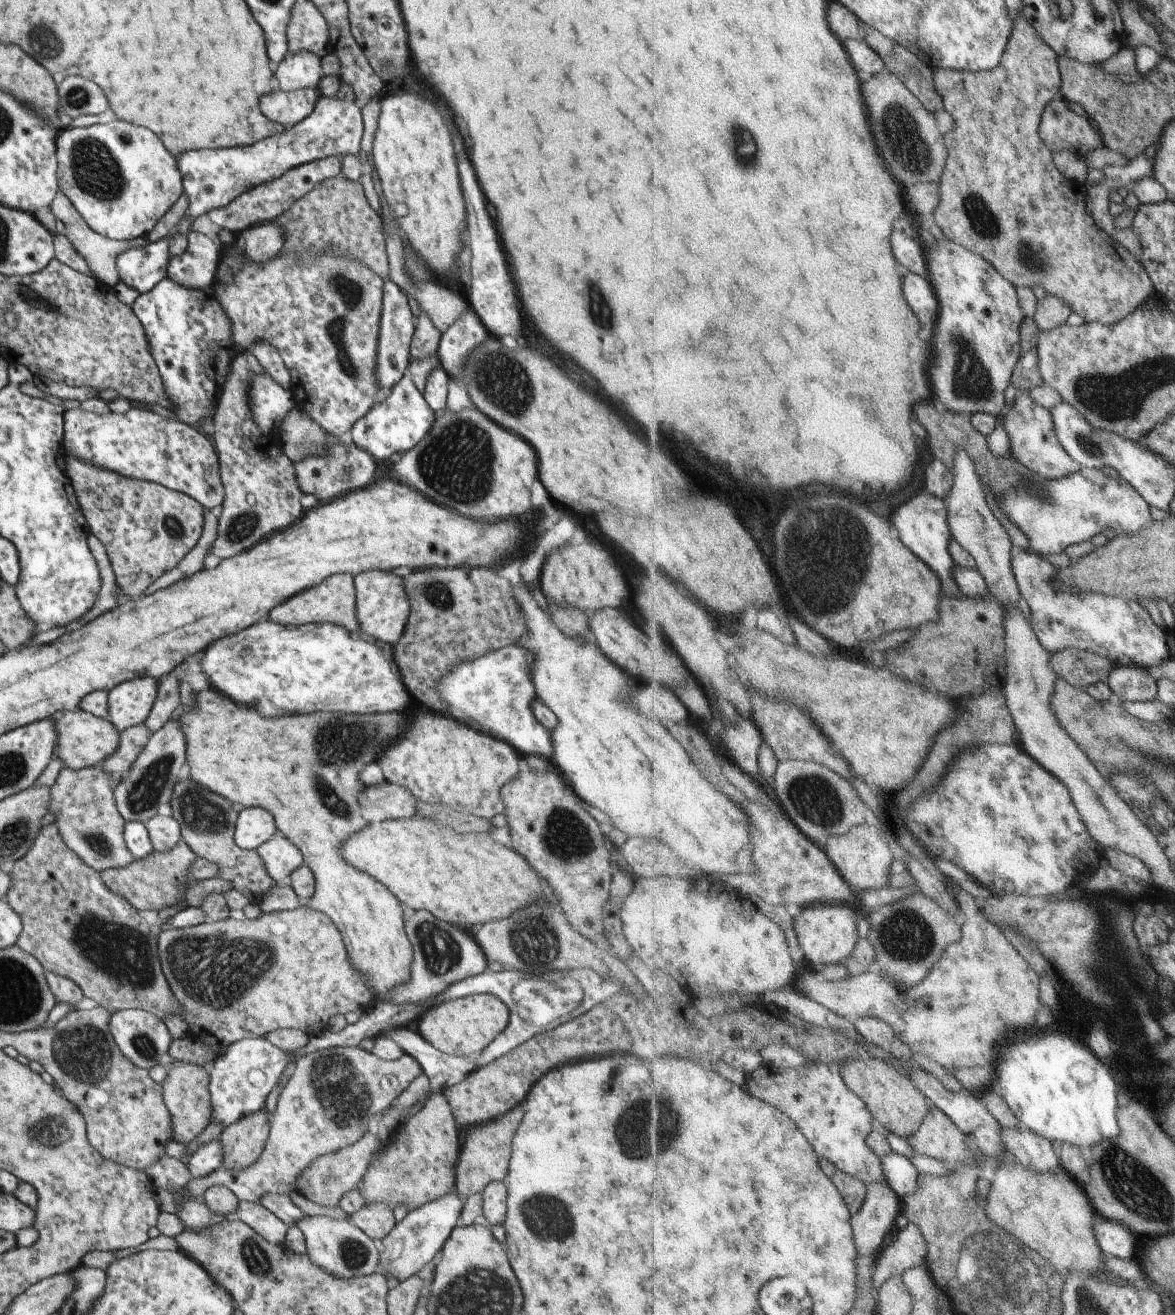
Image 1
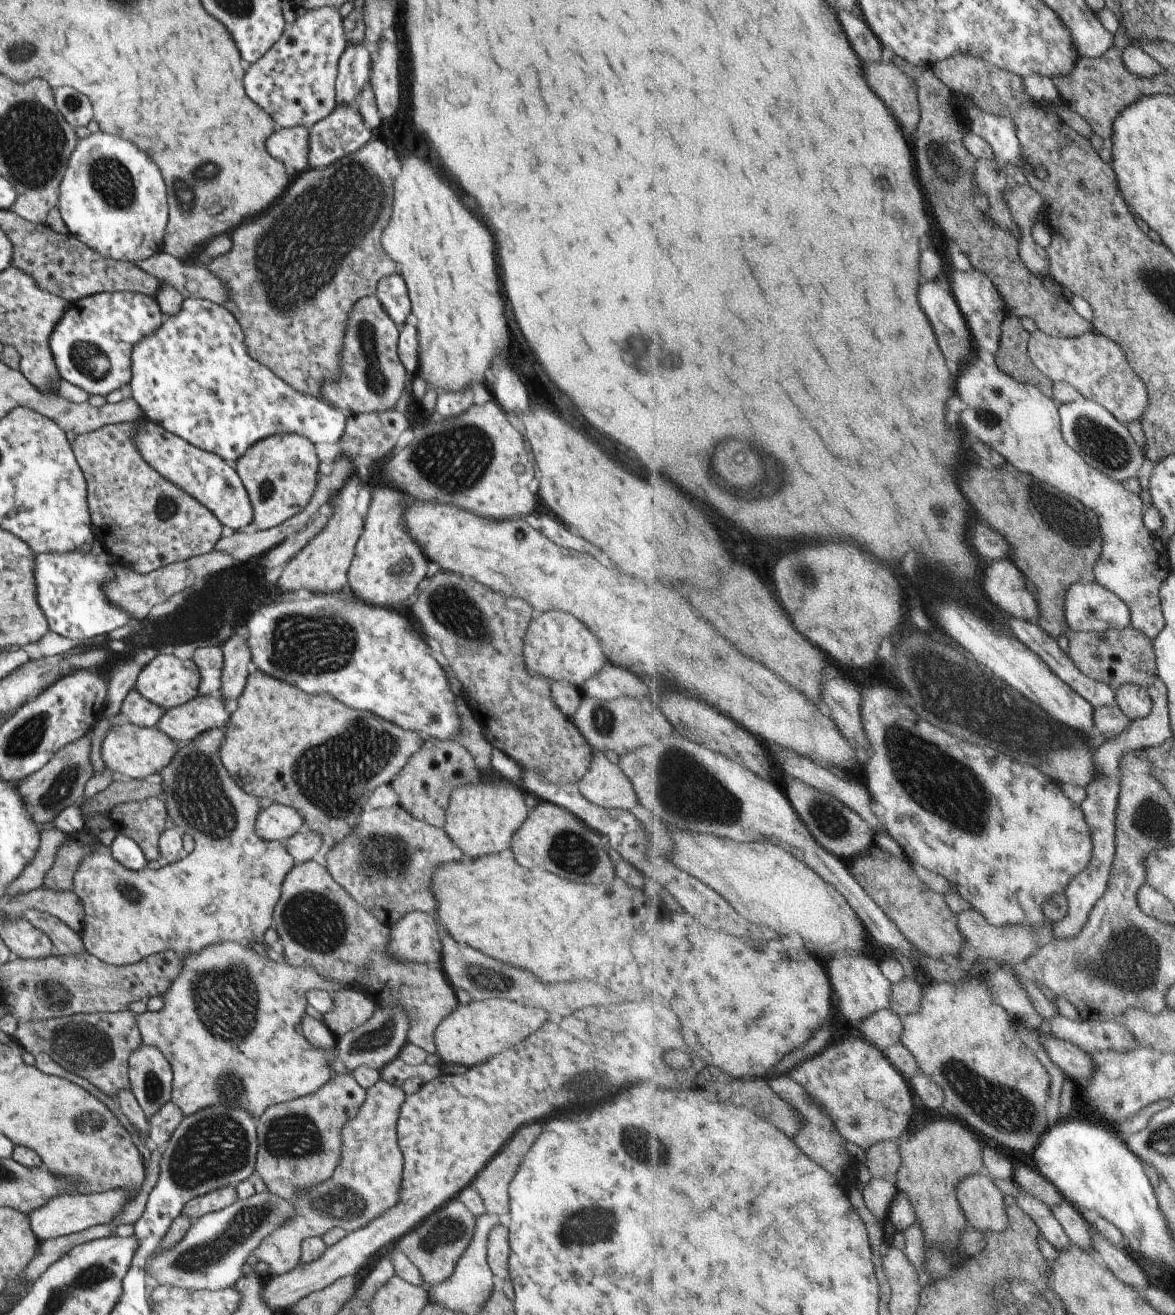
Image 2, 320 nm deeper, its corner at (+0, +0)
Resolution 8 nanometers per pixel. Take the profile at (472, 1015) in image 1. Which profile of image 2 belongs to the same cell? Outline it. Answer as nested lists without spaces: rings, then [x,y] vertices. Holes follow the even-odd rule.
[[[501,998],[477,999],[465,1006],[455,1006],[437,1024],[433,1034],[436,1054],[441,1064],[457,1064],[471,1067],[497,1056],[499,1052],[517,1046],[523,1038],[535,1032],[547,1021],[547,1013],[536,1007],[517,1006],[515,1002]]]

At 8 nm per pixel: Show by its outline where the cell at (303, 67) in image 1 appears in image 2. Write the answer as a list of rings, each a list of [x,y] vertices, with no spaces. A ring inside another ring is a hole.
[[[363,5],[343,20],[331,6],[297,14],[296,20],[285,26],[281,38],[257,62],[245,66],[243,90],[247,98],[269,114],[275,127],[303,126],[309,130],[333,111],[339,56],[346,45],[366,43],[364,32]]]

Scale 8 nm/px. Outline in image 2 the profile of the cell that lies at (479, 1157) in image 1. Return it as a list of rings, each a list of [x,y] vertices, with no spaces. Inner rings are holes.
[[[529,1124],[529,1126],[521,1128],[521,1130],[517,1130],[515,1136],[513,1136],[513,1138],[510,1137],[509,1142],[503,1144],[503,1146],[499,1148],[499,1152],[493,1156],[493,1162],[487,1162],[487,1164],[475,1174],[470,1184],[477,1190],[477,1194],[481,1196],[481,1202],[483,1202],[483,1208],[485,1208],[486,1212],[506,1219],[506,1215],[509,1213],[507,1194],[509,1182],[511,1182],[511,1178],[513,1178],[519,1162],[523,1160],[525,1150],[529,1150],[529,1146],[537,1140],[537,1134],[541,1134],[541,1126],[539,1126],[539,1124]]]

